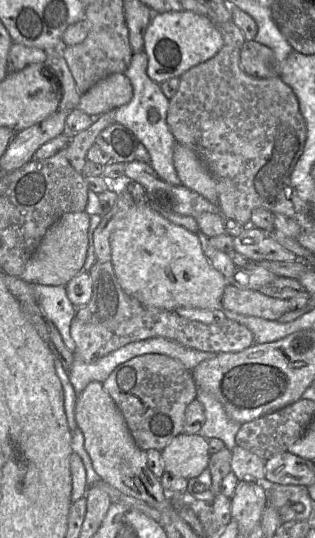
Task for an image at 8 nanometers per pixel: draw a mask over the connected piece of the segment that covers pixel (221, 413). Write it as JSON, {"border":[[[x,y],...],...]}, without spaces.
{"border":[[[197,388],[197,398],[205,411],[205,422],[200,434],[206,439],[222,440],[230,451],[236,445],[235,437],[242,424],[229,417],[222,404],[212,395]]]}

